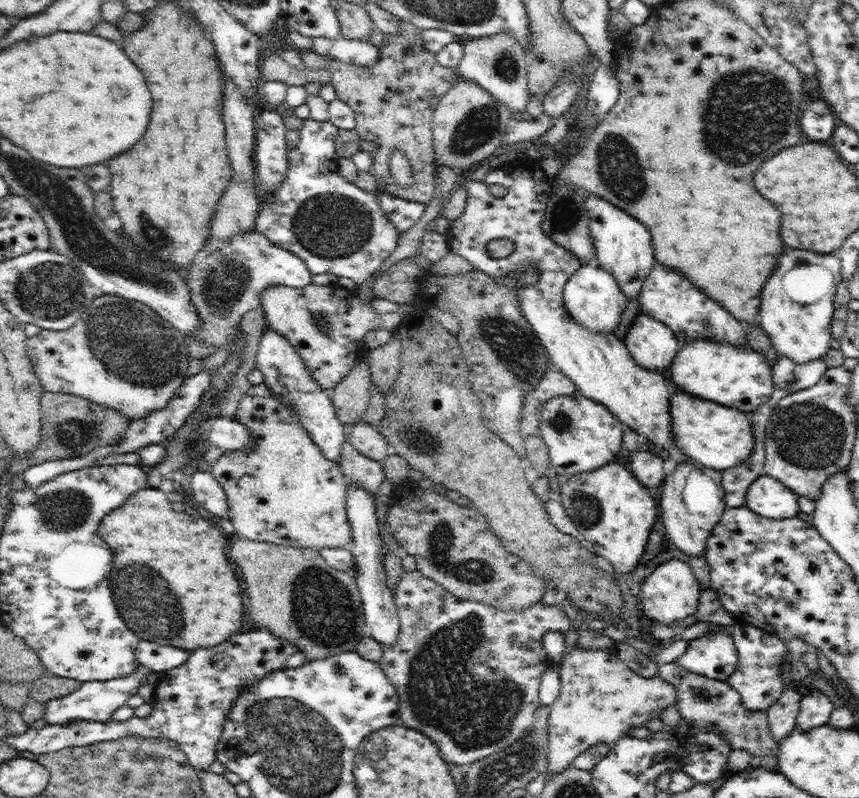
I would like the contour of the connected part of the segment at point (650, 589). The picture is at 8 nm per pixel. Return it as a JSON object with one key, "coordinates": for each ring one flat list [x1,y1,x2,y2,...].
{"coordinates":[[678,557,658,565,640,587,639,602,644,614,652,621,664,625,676,624,694,614,698,607,700,583,694,577,690,565]]}

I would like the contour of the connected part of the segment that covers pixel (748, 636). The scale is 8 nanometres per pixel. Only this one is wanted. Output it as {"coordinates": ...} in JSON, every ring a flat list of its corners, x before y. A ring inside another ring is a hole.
{"coordinates":[[736,623,733,627,731,636,737,648,738,666,727,683,740,693,742,704,748,710,765,710,782,696,784,690,782,666,789,656,787,643,756,629,756,626]]}

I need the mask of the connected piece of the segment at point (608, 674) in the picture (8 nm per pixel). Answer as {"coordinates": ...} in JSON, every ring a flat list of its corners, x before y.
{"coordinates":[[576,644,569,654,561,659,558,666,561,689,559,697,549,706,548,719,548,768,542,775,557,775,566,767,573,764,573,760,587,748,598,743,616,745,620,739,630,736,633,728,646,727,646,722,652,718,659,718,660,712,672,704,677,704,678,691,673,684,656,674,653,678,643,678,635,674,622,662,616,654,616,646,608,648,589,648,584,650]]}

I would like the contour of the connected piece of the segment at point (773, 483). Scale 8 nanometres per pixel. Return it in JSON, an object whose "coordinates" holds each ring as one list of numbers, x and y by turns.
{"coordinates":[[760,475,748,489,745,505,768,518,794,518,801,512,796,493,783,482]]}

